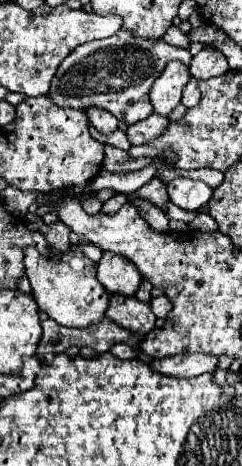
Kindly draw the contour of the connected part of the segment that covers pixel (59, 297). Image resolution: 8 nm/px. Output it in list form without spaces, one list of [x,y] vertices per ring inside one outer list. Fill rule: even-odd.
[[[26,248],[24,256],[26,276],[32,284],[32,294],[42,312],[46,312],[52,320],[62,326],[88,328],[98,324],[110,306],[108,290],[96,278],[96,264],[82,252],[64,254],[60,258],[40,256],[36,248]]]

